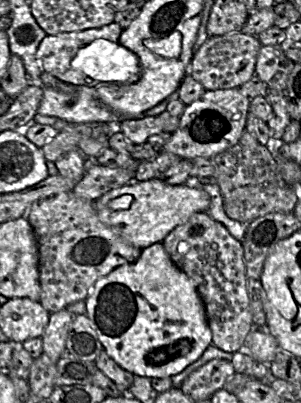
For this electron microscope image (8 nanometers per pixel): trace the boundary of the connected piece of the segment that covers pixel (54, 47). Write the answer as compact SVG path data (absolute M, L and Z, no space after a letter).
M112 22L98 28L45 36L36 52L42 72L74 85L98 86L100 82L72 68L71 61L79 49L96 39L118 42L122 31L119 24Z

